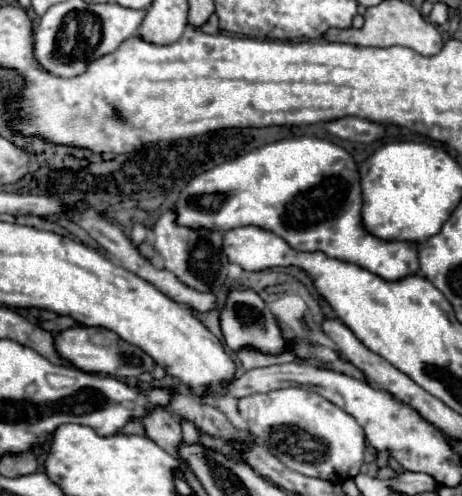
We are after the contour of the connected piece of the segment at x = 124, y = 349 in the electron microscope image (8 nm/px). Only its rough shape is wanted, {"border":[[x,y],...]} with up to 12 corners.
{"border":[[69,328],[57,352],[83,372],[139,376],[155,360],[105,328]]}

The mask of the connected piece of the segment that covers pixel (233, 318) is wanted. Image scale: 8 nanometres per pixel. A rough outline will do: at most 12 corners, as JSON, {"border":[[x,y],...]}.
{"border":[[253,290],[229,292],[221,330],[235,352],[285,348],[275,316]]}

